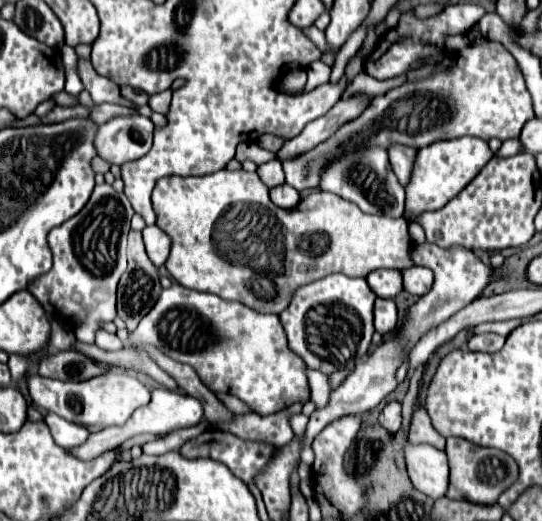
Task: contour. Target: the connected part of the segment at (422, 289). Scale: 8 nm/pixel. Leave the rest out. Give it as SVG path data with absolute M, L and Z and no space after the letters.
M409 267L401 271L403 289L411 295L425 295L431 289L433 273L427 267Z

